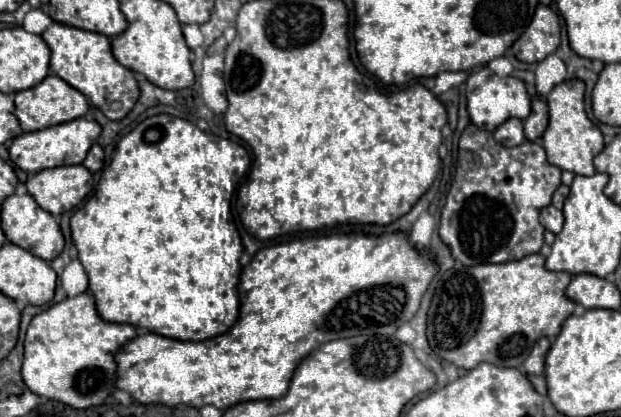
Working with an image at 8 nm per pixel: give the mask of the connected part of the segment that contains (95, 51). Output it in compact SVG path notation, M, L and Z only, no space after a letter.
M52 22L40 36L52 52L50 70L58 78L74 86L78 92L82 92L92 106L100 108L110 120L122 120L132 110L132 106L140 96L140 90L132 72L122 64L118 64L116 58L112 56L108 36L80 30L60 22Z

